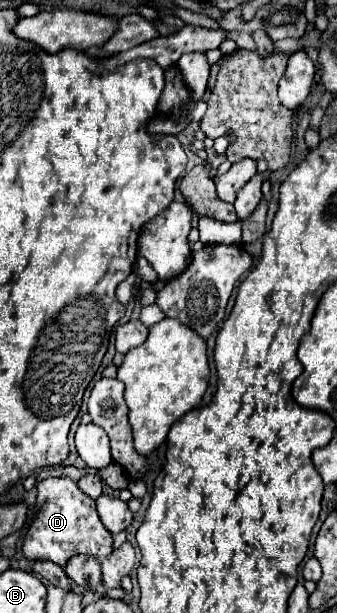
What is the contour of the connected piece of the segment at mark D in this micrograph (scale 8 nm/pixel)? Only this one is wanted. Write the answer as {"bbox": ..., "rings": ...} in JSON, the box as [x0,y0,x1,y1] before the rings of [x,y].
{"bbox":[23,478,113,566],"rings":[[[45,478],[37,484],[37,518],[23,540],[23,554],[29,560],[49,560],[65,566],[71,556],[87,554],[107,558],[113,550],[113,536],[101,524],[95,500],[85,496],[71,478]]]}

